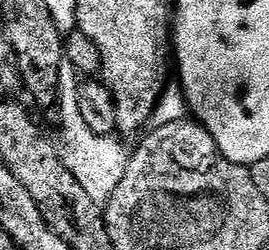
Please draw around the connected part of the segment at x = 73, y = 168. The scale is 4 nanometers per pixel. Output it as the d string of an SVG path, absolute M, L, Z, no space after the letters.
M66 57L61 61L63 67L63 84L59 86L59 139L57 146L59 156L63 159L65 169L81 181L81 189L89 193L97 201L106 201L113 197L117 185L121 185L121 177L125 177L125 169L129 158L128 148L119 147L120 140L114 134L98 135L90 129L81 117L79 104L79 84L81 76L74 65Z

